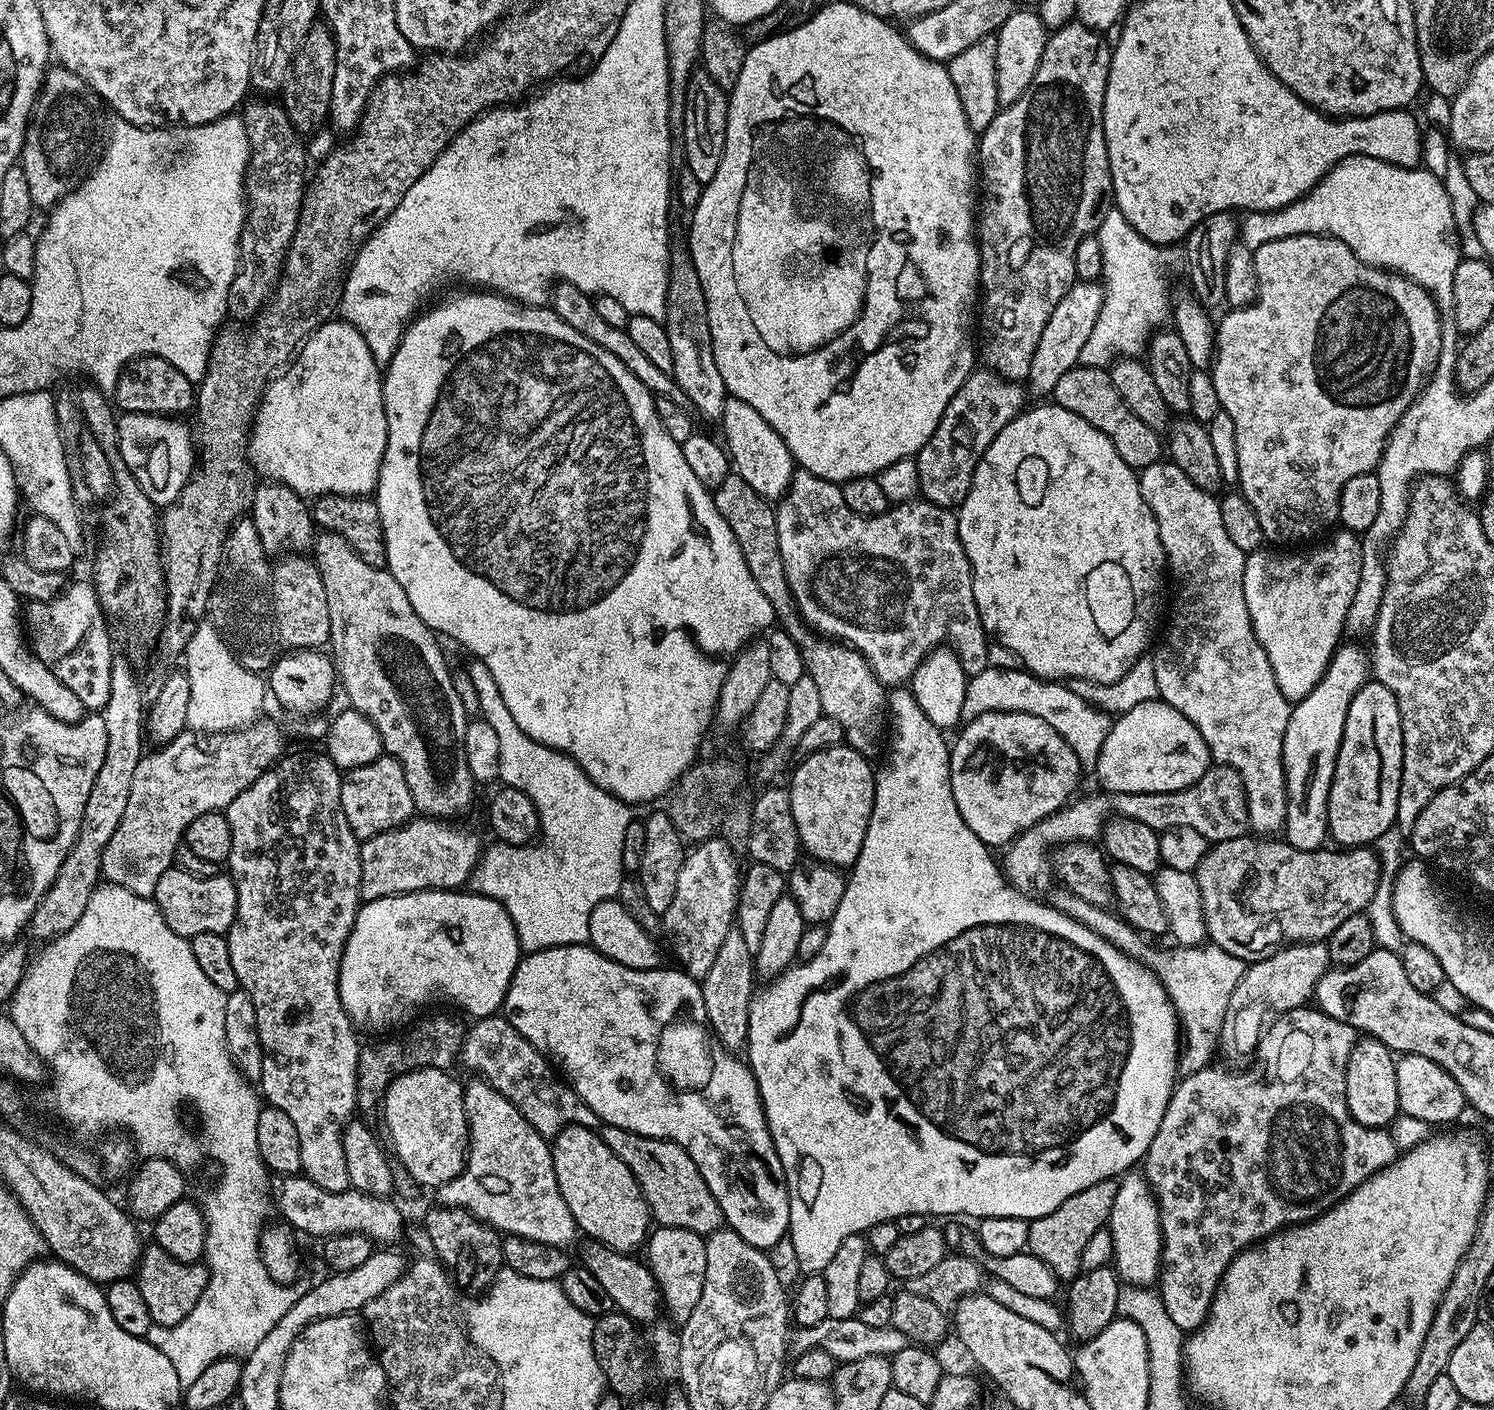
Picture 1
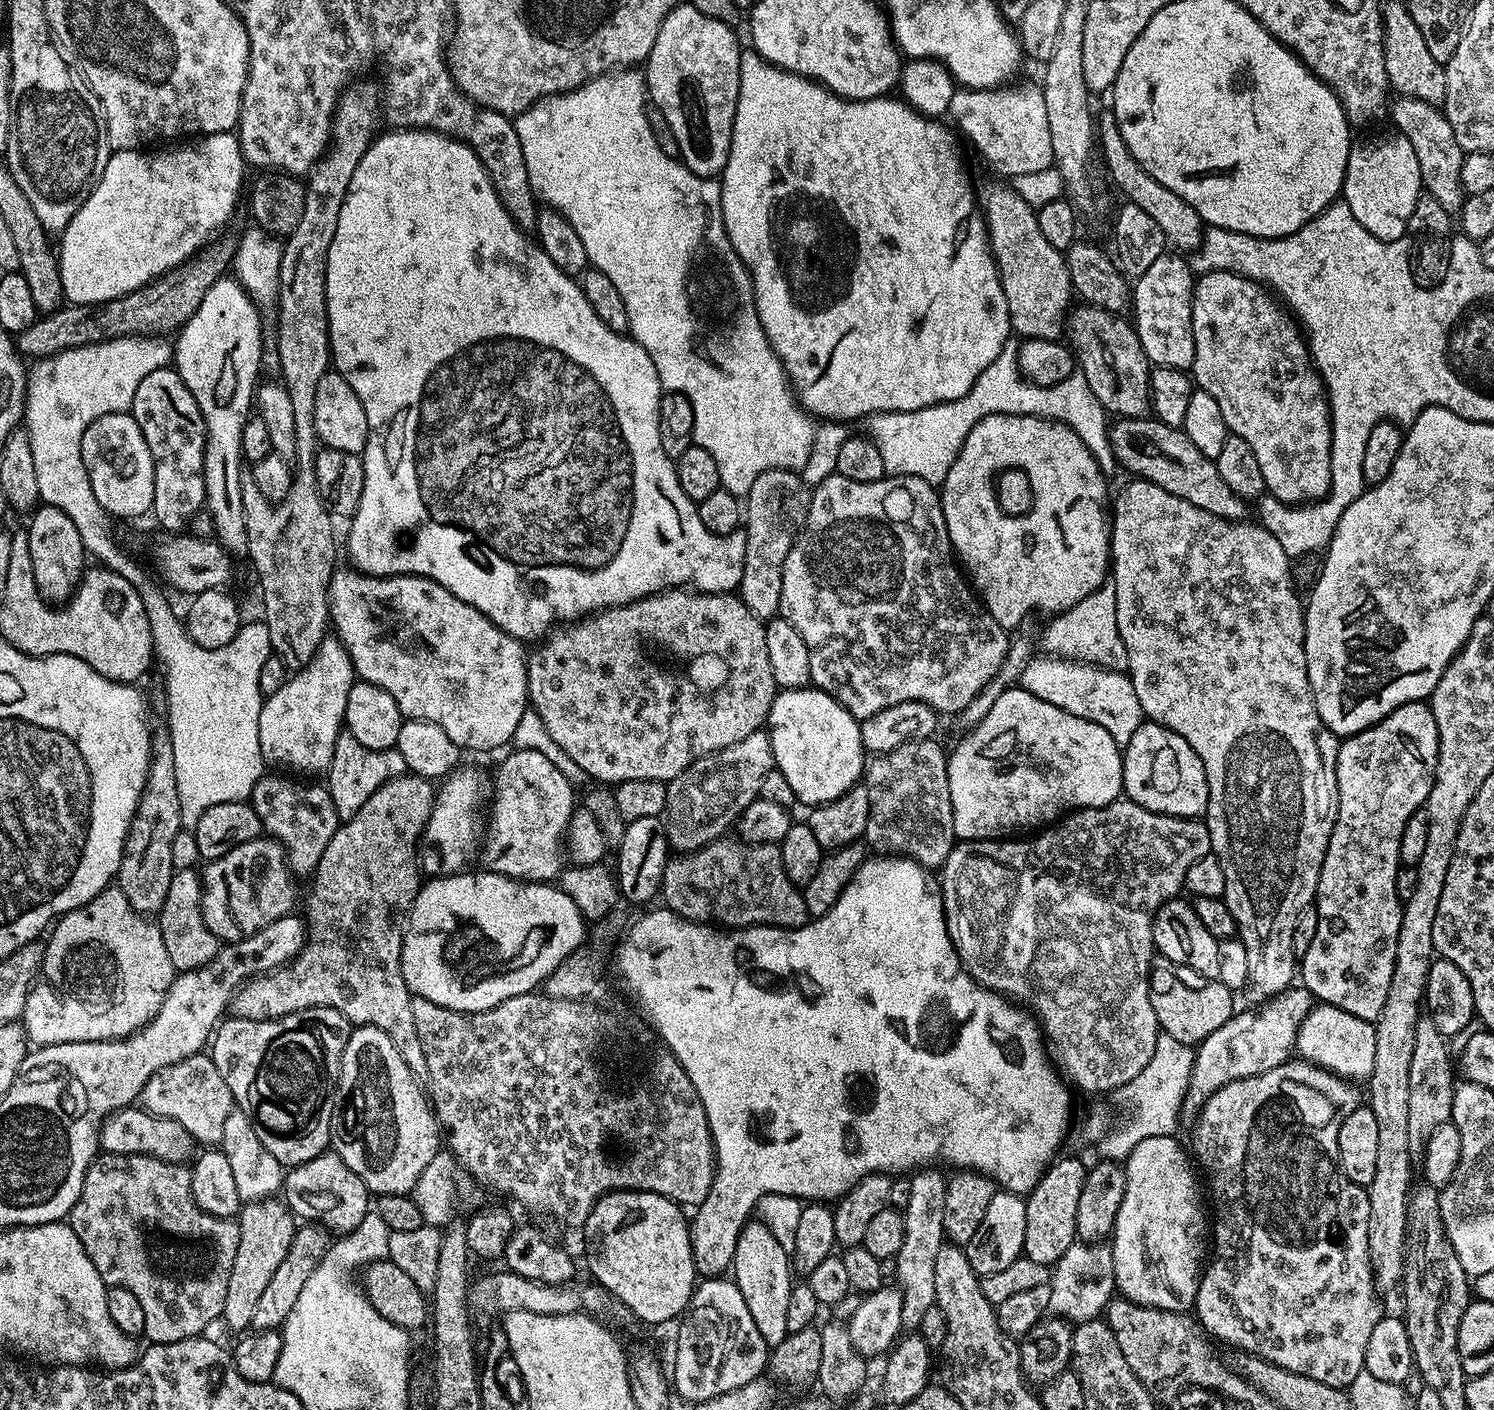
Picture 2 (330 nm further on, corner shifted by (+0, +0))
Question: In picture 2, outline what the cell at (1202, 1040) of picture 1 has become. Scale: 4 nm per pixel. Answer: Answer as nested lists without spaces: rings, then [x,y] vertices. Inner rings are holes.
[[[1164,1033],[1157,1035],[1154,1054],[1143,1067],[1142,1073],[1117,1089],[1116,1098],[1128,1108],[1128,1114],[1118,1128],[1113,1127],[1105,1133],[1103,1139],[1097,1141],[1097,1155],[1101,1159],[1121,1163],[1127,1160],[1143,1139],[1173,1136],[1177,1133],[1181,1104],[1185,1100],[1185,1090],[1188,1089],[1190,1074],[1193,1072],[1194,1056],[1195,1049],[1191,1045],[1178,1042]]]

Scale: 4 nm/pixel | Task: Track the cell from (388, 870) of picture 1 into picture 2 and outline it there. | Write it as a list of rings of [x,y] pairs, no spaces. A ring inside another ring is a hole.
[[[516,748],[494,776],[494,799],[486,820],[482,845],[483,867],[489,872],[521,882],[552,882],[566,868],[568,823],[578,800],[572,797],[573,781],[567,780],[538,750]]]

